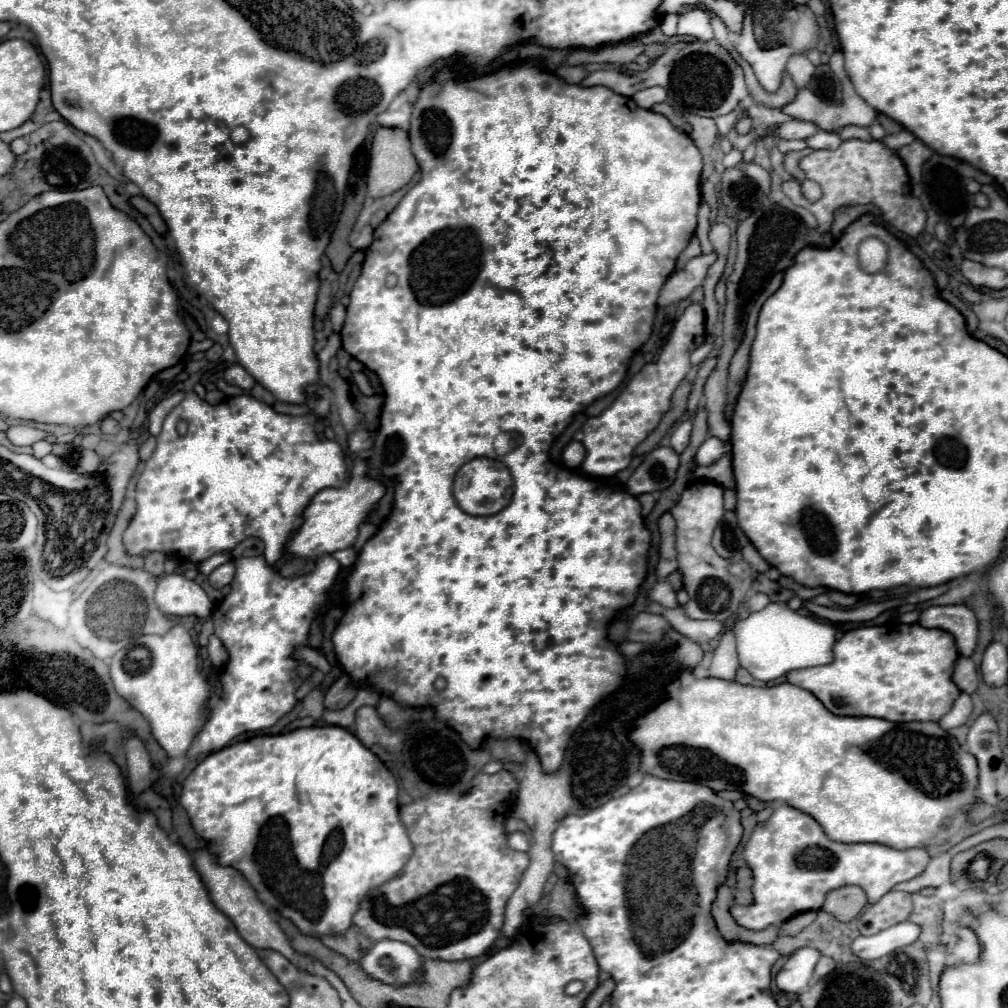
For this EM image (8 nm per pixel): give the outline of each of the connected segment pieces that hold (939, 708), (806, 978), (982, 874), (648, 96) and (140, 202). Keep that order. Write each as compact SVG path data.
M892 624L892 626L860 626L848 630L842 640L834 644L836 660L828 666L794 670L786 676L790 684L810 690L822 704L838 716L876 716L890 722L938 722L954 704L960 690L952 682L952 666L958 658L954 638L944 630L930 630L920 624Z
M816 948L796 950L776 976L778 988L790 994L798 994L800 990L804 990L814 978L814 966L820 960L820 956L822 954Z
M980 854L980 856L976 856L976 858L972 860L972 864L970 864L970 868L968 868L968 874L970 874L970 878L974 878L974 880L984 880L984 878L988 876L988 868L990 868L990 860L988 860L984 854Z
M644 88L644 90L636 92L632 98L640 108L652 108L654 104L666 100L666 92L664 92L664 88Z
M134 196L134 198L132 198L132 206L134 206L136 210L140 210L140 212L150 220L150 224L154 226L154 230L156 230L158 234L162 234L162 236L168 234L166 222L162 220L158 208L156 208L148 198L144 198L144 196Z

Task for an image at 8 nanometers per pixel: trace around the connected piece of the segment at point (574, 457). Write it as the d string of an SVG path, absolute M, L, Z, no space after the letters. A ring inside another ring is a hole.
M572 440L572 442L564 448L564 452L562 452L564 464L566 464L568 468L578 468L578 466L582 464L584 456L586 456L584 446L582 446L582 442L576 442L576 440Z

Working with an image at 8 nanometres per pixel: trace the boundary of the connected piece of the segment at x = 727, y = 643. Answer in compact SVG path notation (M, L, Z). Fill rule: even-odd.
M724 632L718 648L714 650L712 664L706 672L706 676L722 678L722 680L734 680L738 670L738 654L736 654L736 638L732 632Z

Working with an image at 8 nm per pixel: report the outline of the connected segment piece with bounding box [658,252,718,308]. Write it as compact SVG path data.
M710 252L710 254L700 254L696 258L690 258L686 262L684 270L674 272L666 280L666 284L662 286L662 292L658 296L658 306L666 308L674 302L688 298L692 294L692 290L704 282L708 268L716 262L716 256L718 256L716 252Z

